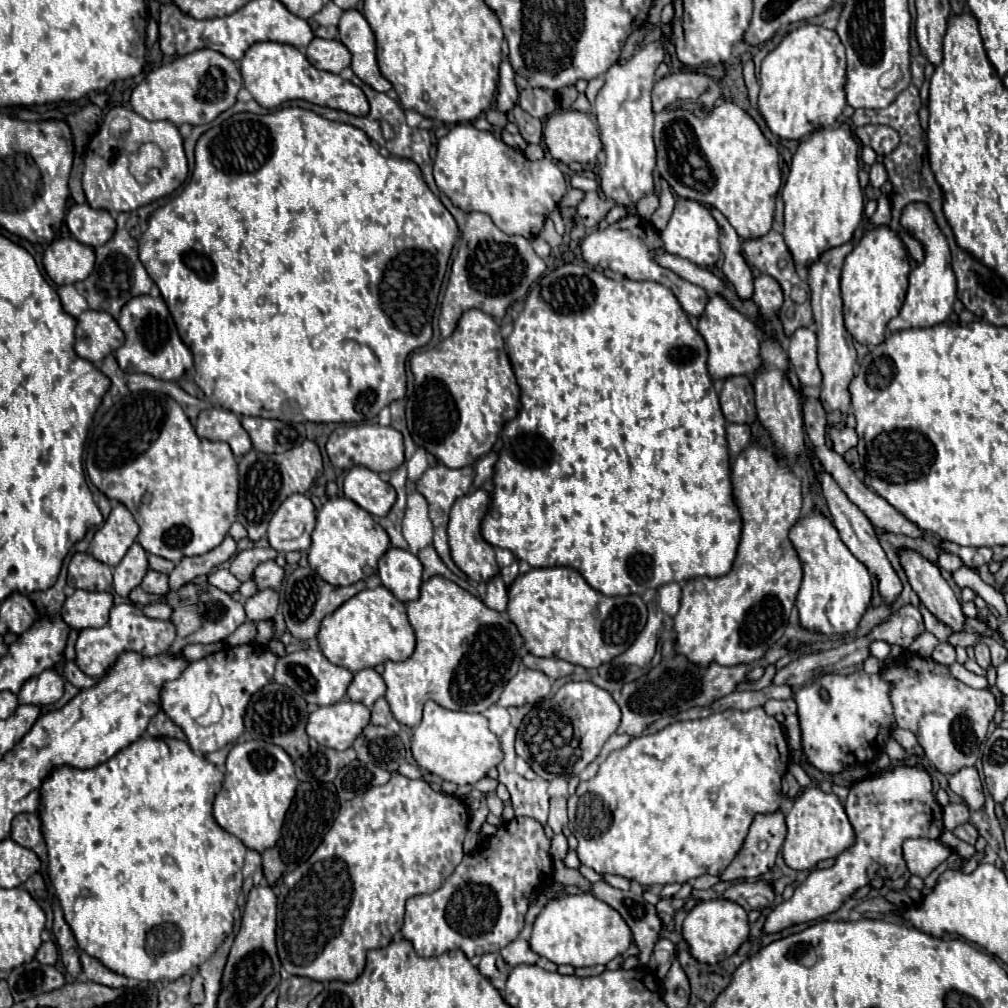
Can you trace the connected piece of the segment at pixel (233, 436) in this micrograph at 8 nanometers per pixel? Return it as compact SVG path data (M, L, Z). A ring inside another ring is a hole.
M217 407L203 409L199 413L195 429L201 439L229 443L235 457L241 457L247 451L251 451L249 433L241 427L239 417L233 411L225 411L225 409L217 409Z

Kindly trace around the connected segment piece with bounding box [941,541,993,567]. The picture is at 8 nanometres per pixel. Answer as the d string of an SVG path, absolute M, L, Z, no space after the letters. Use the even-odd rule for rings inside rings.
M949 541L941 543L941 549L959 555L967 567L981 567L985 563L991 563L991 555L993 555L989 547L961 547Z

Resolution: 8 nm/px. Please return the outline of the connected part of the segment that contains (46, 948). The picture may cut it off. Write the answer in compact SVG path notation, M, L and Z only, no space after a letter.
M45 941L45 943L39 947L37 955L35 955L35 959L37 959L39 963L43 963L43 965L55 965L57 957L59 957L59 949L57 949L57 945L55 945L53 941Z

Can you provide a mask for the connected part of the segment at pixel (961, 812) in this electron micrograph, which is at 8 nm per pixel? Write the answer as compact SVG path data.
M949 803L947 807L943 807L943 821L947 829L955 829L959 823L969 821L969 807L967 803Z

